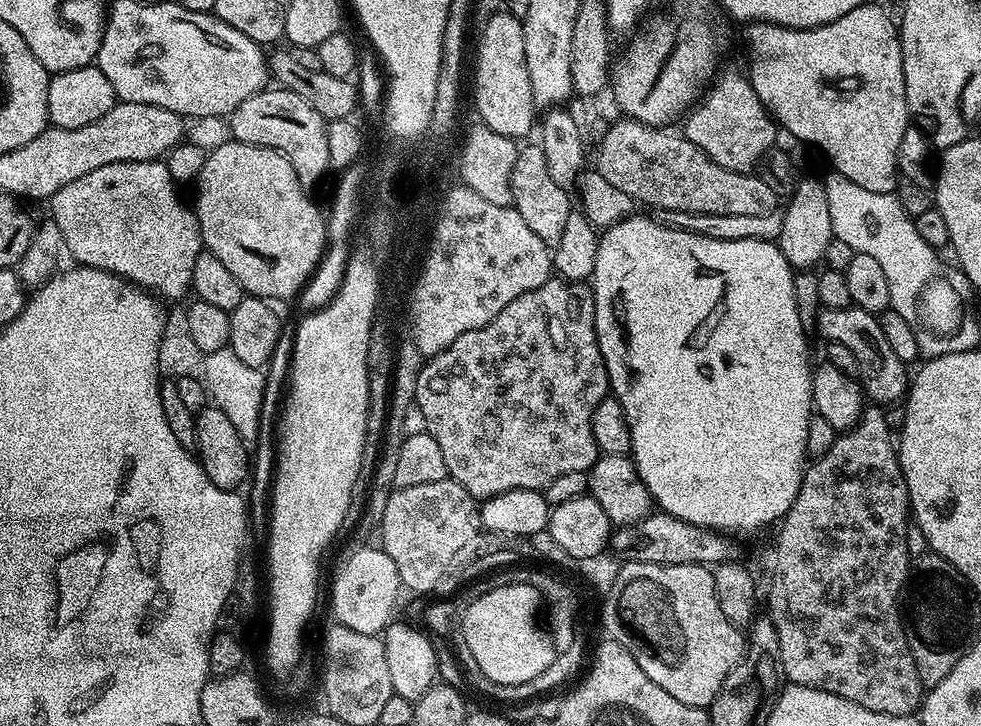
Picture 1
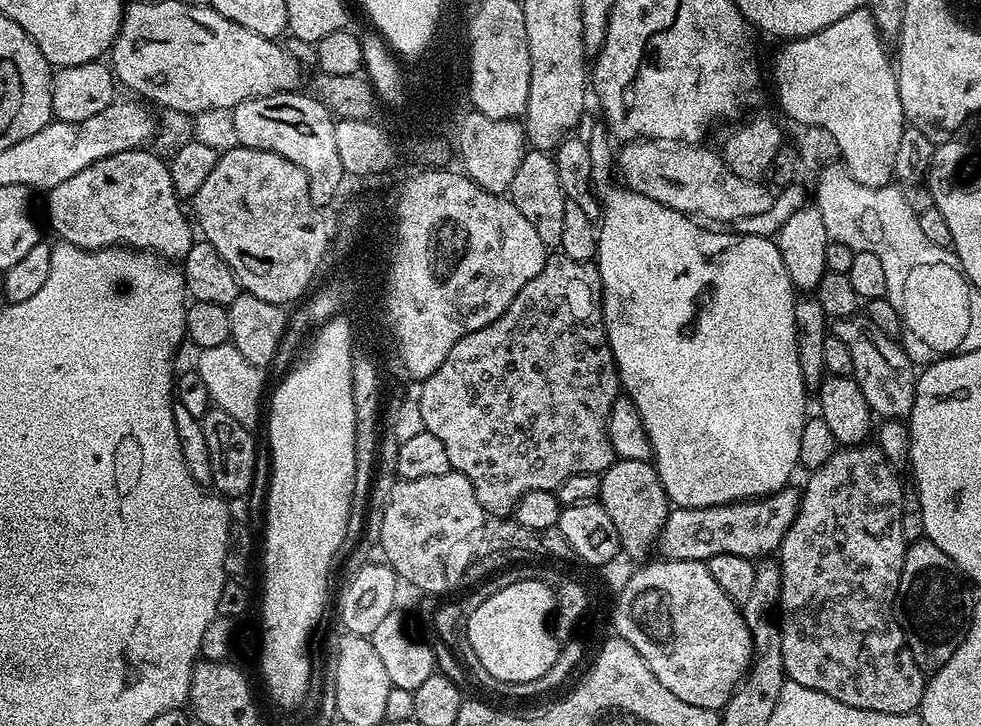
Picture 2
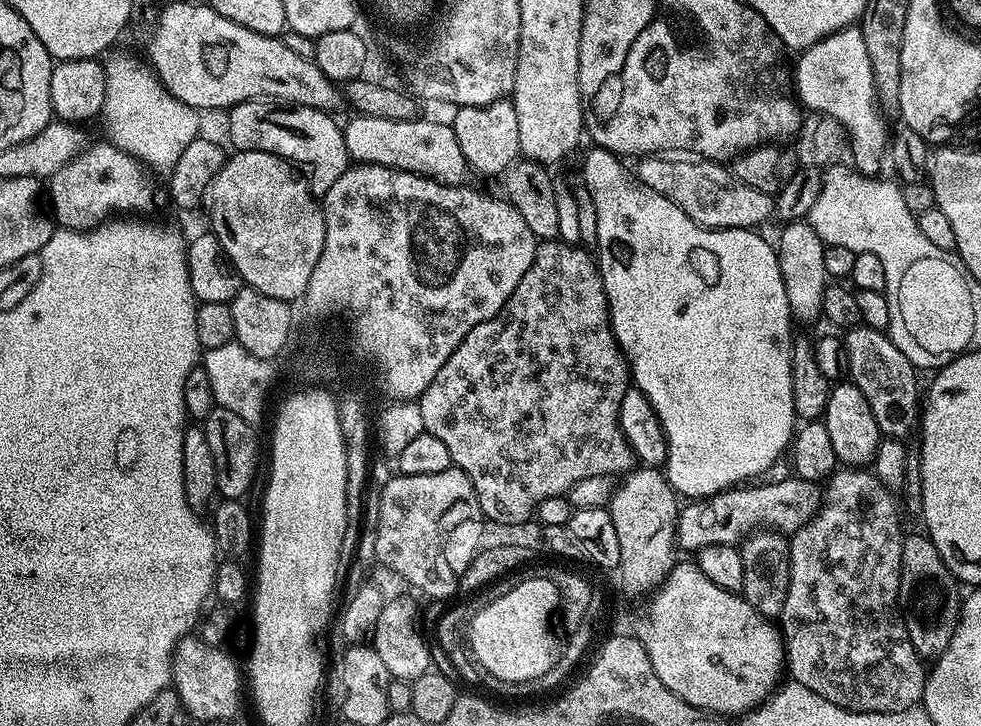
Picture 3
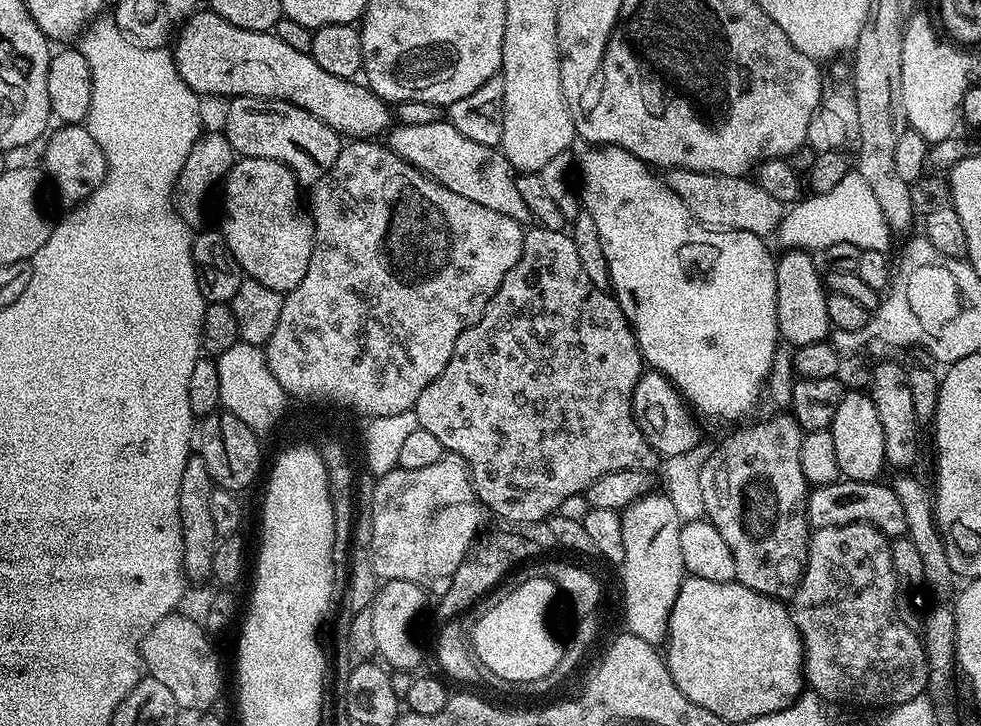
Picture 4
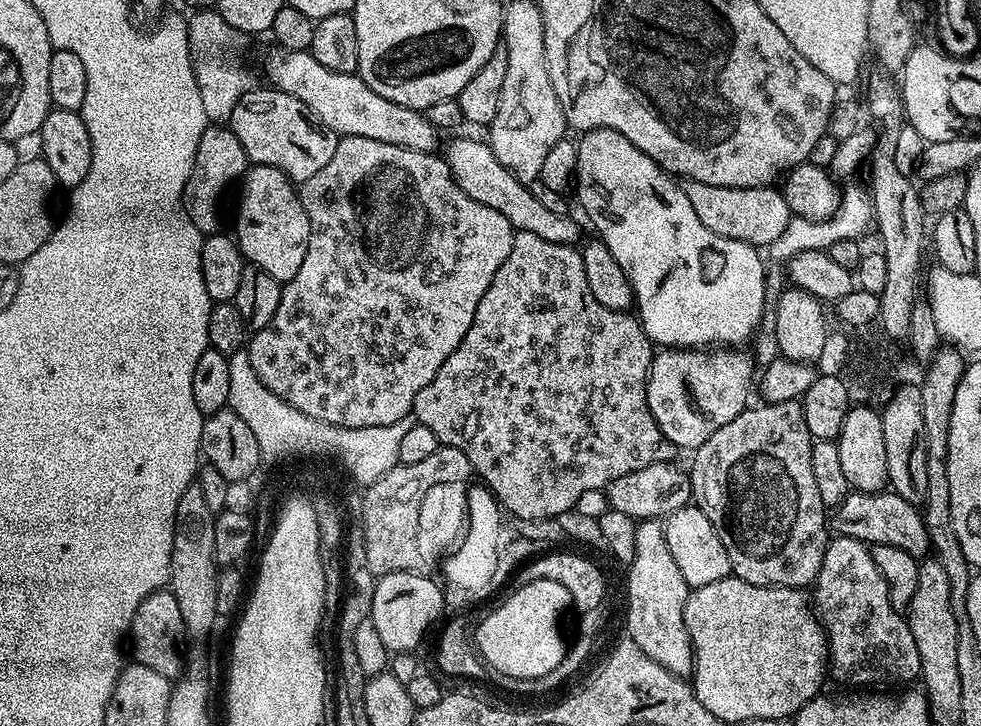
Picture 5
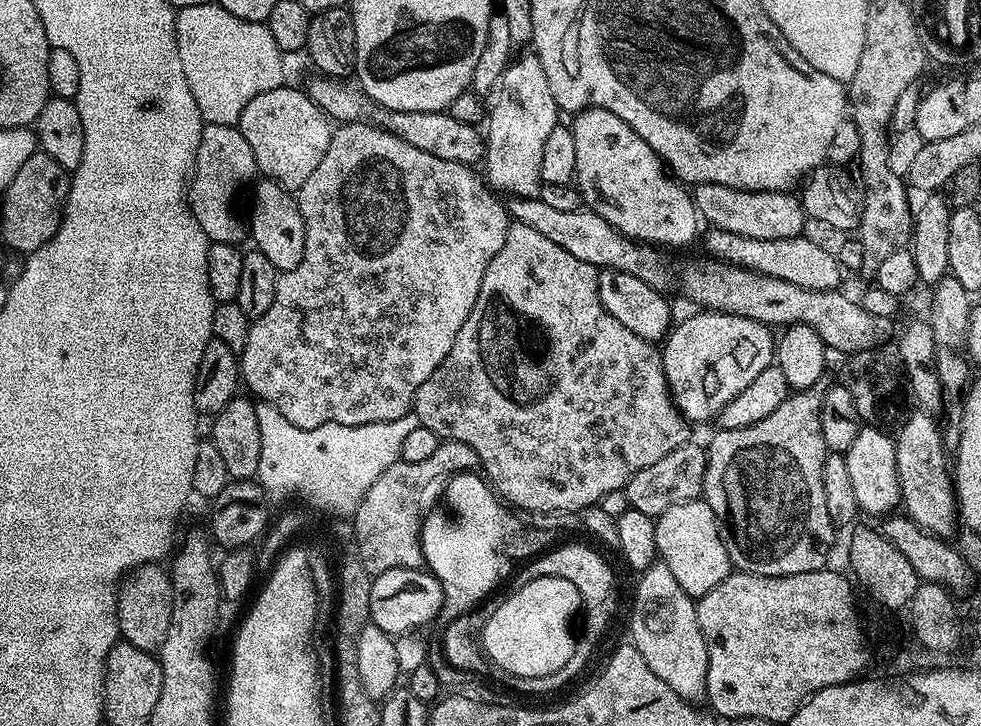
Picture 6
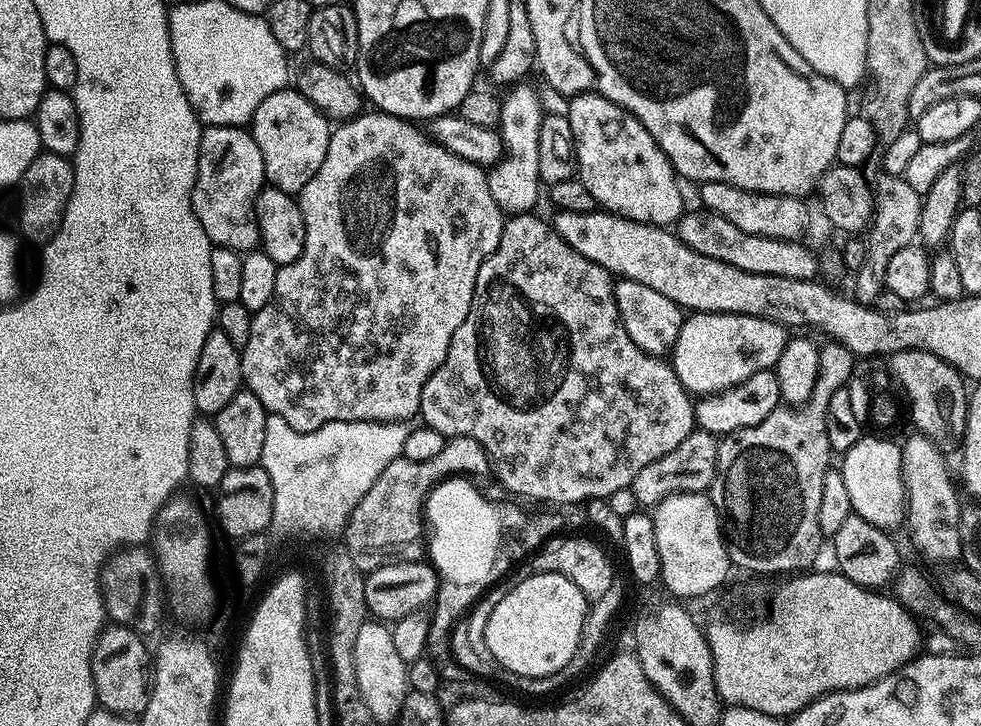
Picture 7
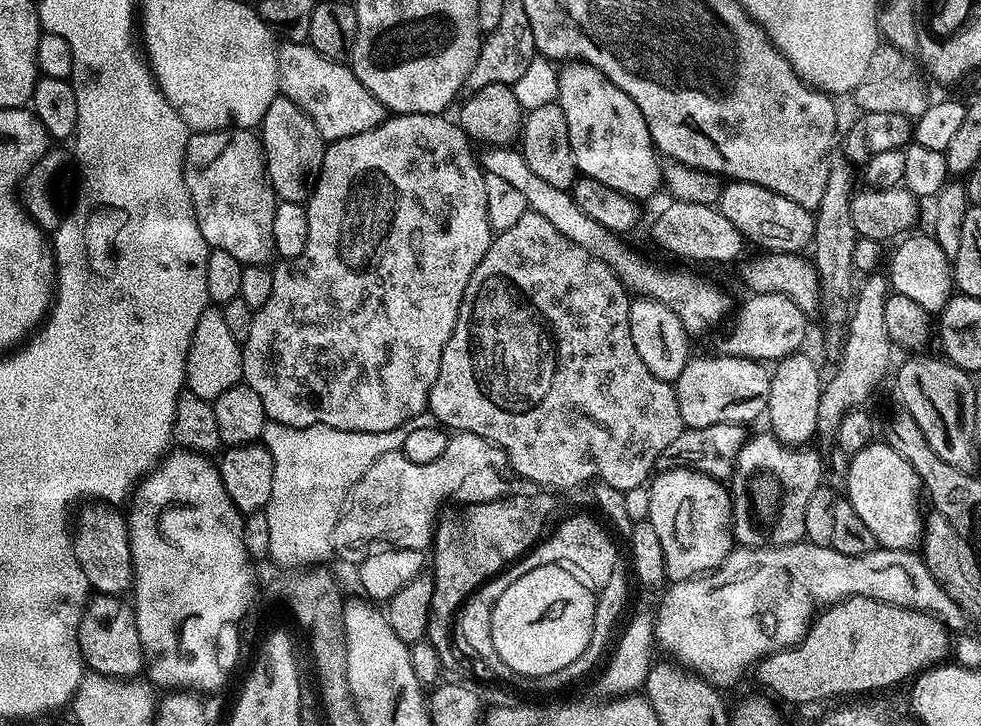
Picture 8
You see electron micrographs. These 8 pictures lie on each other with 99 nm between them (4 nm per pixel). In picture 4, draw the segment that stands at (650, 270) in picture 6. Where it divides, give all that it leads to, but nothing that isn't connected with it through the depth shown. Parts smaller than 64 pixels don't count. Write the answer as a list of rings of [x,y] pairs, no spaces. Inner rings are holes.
[[[447,119],[426,122],[426,126],[397,123],[387,133],[386,146],[407,164],[413,164],[419,172],[425,172],[430,179],[446,186],[446,190],[454,190],[454,194],[462,194],[462,198],[470,198],[470,202],[478,202],[478,206],[487,206],[497,214],[506,214],[506,218],[521,222],[529,219],[530,213],[516,185],[514,169],[503,151],[499,147],[482,146],[482,142],[466,138],[466,134],[458,134]]]

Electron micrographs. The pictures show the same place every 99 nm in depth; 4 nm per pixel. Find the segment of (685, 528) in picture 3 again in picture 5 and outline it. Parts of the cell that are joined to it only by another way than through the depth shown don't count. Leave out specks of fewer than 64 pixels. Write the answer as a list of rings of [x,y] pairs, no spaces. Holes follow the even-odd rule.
[[[891,490],[849,491],[841,504],[831,509],[830,528],[833,533],[861,540],[869,546],[874,544],[897,546],[917,560],[927,557],[932,548],[924,517],[917,505]]]

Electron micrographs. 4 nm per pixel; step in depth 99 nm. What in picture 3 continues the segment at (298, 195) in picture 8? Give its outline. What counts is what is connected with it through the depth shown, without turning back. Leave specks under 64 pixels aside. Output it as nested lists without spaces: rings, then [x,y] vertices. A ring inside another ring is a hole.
[[[267,99],[247,100],[227,109],[228,140],[235,151],[269,152],[280,156],[293,165],[308,167],[307,179],[310,181],[312,195],[323,198],[326,190],[342,178],[342,174],[350,166],[350,157],[344,141],[344,129],[332,121],[329,113],[306,106],[285,106],[280,102],[269,102]]]

